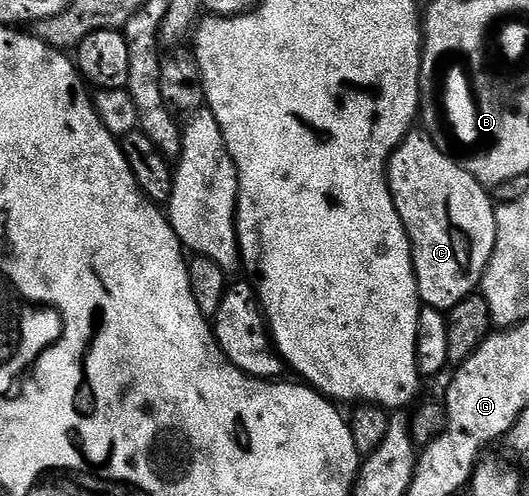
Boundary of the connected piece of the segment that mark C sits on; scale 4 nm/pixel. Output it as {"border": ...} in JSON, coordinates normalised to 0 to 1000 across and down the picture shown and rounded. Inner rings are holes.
{"border":[[[792,258],[779,260],[777,268],[762,278],[762,288],[739,310],[739,325],[732,331],[732,371],[739,379],[747,417],[758,435],[758,452],[777,486],[777,530],[784,534],[784,563],[792,583],[794,611],[800,617],[817,617],[843,629],[864,613],[871,613],[871,605],[879,605],[888,593],[900,591],[907,583],[913,550],[932,516],[932,500],[936,498],[936,427],[940,415],[924,389],[922,377],[911,375],[892,351],[879,347],[879,339],[871,339],[868,325],[858,317],[853,321],[830,294],[836,292],[817,278],[813,270]]]}

